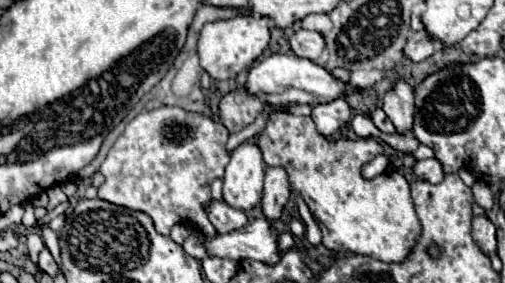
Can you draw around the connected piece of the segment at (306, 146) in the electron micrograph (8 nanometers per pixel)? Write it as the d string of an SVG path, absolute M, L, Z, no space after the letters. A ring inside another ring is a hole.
M274 112L274 114L270 114L268 126L266 126L264 134L260 136L260 150L262 150L264 162L268 166L284 166L288 170L292 192L296 192L304 198L314 220L320 224L322 244L328 250L364 254L364 256L372 256L376 260L388 262L388 264L392 264L392 262L400 264L408 258L408 254L412 252L412 248L422 232L422 226L414 212L414 204L412 204L412 196L410 196L406 178L400 172L392 172L392 176L380 174L374 180L364 180L360 174L362 164L366 164L368 160L372 160L374 156L384 152L384 148L378 140L374 140L374 138L360 138L360 140L340 138L336 142L330 142L322 134L318 134L310 116Z

